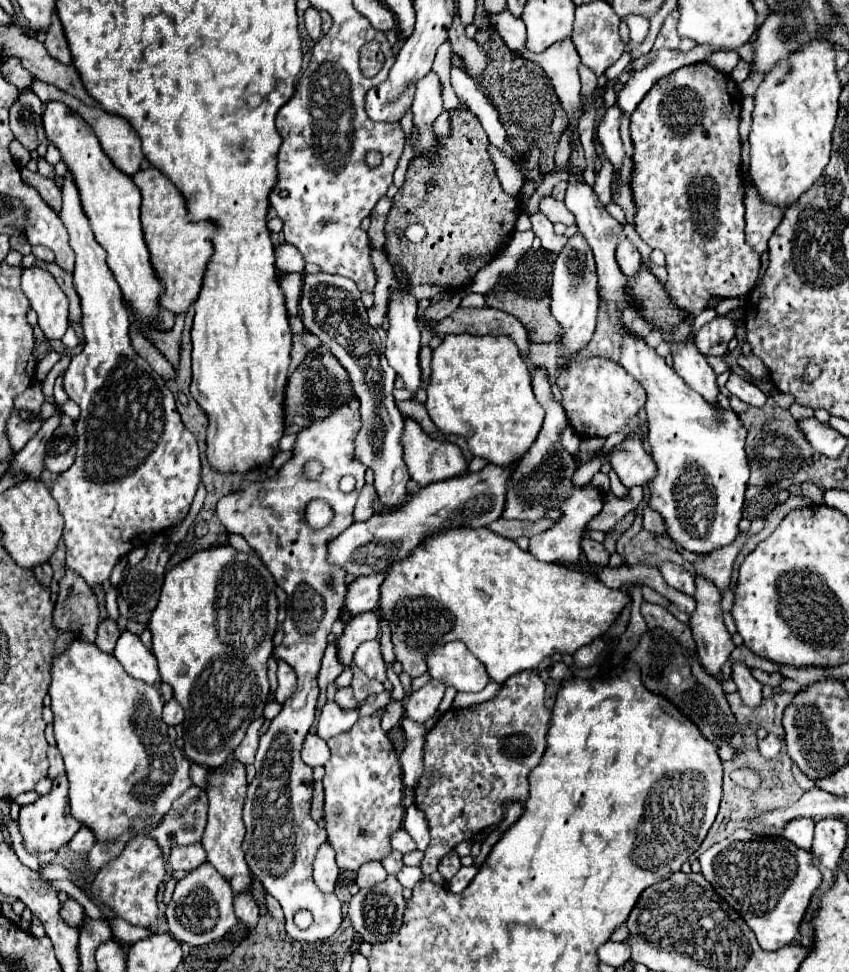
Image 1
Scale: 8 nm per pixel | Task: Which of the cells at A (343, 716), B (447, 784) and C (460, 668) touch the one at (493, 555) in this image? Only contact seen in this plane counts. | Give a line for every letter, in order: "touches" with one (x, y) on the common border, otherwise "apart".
A: apart
B: touches (518, 673)
C: touches (467, 648)

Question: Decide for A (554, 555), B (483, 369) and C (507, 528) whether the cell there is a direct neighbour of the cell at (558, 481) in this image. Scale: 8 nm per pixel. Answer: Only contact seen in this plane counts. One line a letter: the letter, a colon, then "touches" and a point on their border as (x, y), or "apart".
A: touches (568, 498)
B: touches (543, 419)
C: touches (522, 519)

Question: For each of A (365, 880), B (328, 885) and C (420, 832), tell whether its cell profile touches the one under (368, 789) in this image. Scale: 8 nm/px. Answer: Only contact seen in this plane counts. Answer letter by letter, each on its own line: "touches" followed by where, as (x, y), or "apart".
A: touches (368, 861)
B: touches (335, 855)
C: touches (404, 817)

